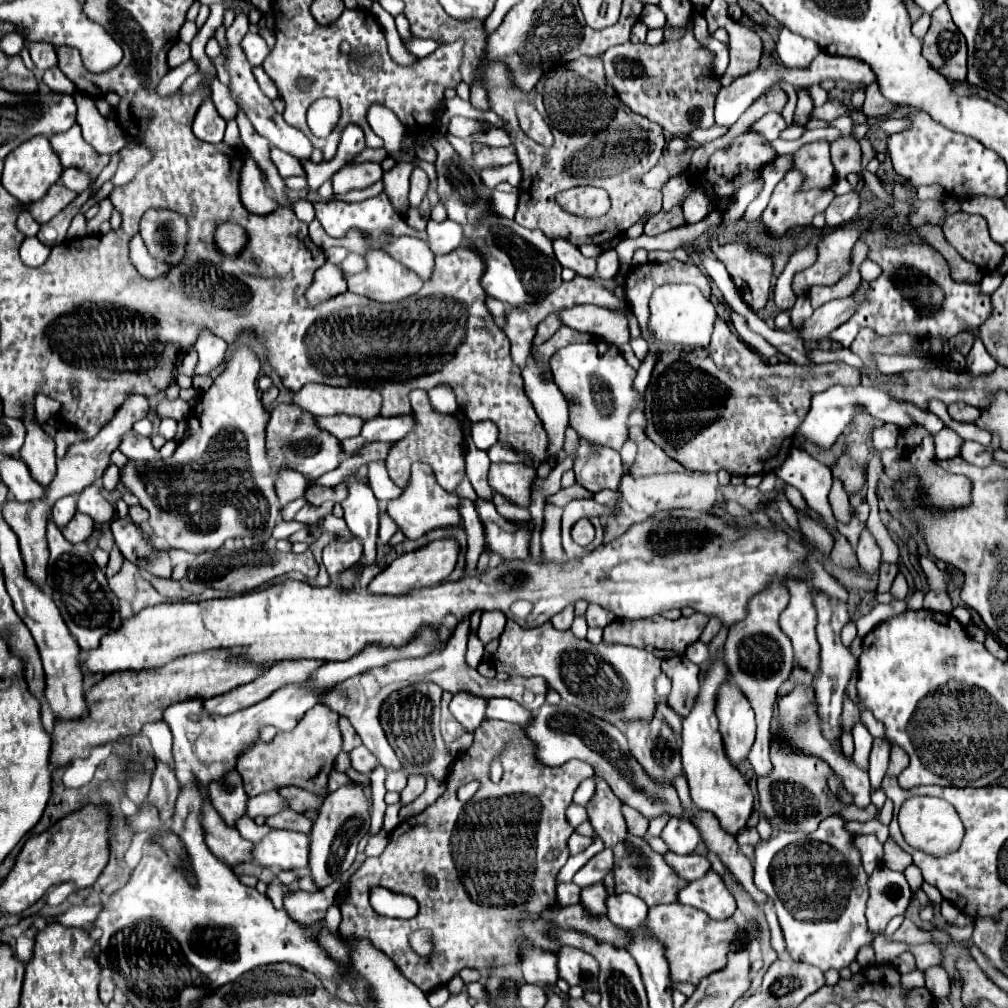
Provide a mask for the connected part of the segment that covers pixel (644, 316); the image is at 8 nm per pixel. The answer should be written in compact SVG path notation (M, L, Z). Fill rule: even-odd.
M670 259L666 263L646 263L632 267L626 277L626 301L638 317L640 329L648 321L648 299L660 283L696 283L704 295L710 297L708 277L692 263L682 263L678 259Z

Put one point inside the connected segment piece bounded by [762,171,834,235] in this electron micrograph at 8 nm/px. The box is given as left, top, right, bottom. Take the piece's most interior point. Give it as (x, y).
(789, 205)

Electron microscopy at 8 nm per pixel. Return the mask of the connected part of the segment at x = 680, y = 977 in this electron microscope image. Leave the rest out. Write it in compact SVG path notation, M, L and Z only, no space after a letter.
M680 903L650 907L646 915L646 927L648 933L664 945L672 983L688 981L694 985L698 985L700 979L712 971L720 971L720 967L724 967L728 943L732 943L740 933L740 927L732 919L714 921L704 911Z

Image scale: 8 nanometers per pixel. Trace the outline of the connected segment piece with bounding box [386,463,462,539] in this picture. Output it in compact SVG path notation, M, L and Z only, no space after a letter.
M418 463L416 467L412 467L412 479L410 479L408 489L404 489L398 499L390 501L388 507L386 507L386 511L400 525L400 531L408 539L418 539L418 537L422 537L424 533L428 533L432 529L460 525L462 517L460 517L458 505L460 505L460 497L456 493L444 491L436 483L436 479L432 475L432 469L424 467L424 463Z

